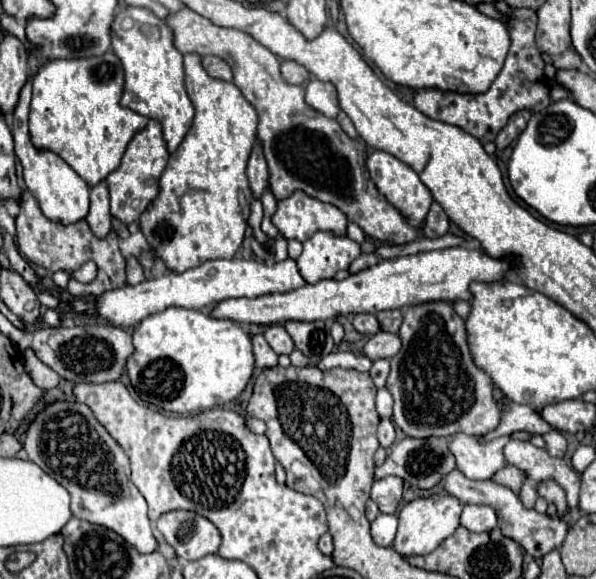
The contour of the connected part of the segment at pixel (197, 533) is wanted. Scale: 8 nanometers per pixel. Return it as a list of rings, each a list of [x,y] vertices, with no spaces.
[[[169,511],[157,519],[163,539],[177,551],[179,559],[193,561],[217,553],[221,545],[219,529],[193,511]]]

